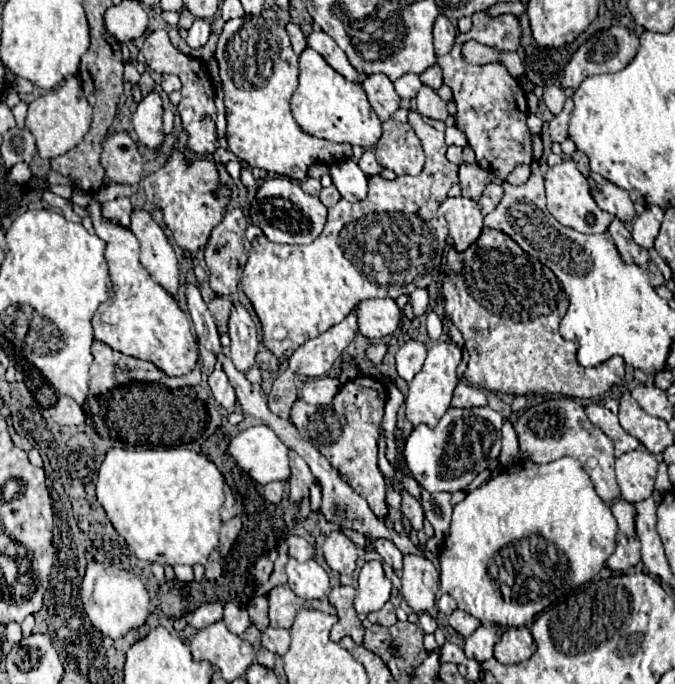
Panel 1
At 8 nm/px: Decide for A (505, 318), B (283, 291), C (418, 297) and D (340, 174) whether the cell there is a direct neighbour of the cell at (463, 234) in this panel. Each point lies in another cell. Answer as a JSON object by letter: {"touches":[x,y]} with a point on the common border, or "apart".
{"A":{"touches":[470,245]},"B":{"touches":[442,217]},"C":"apart","D":"apart"}

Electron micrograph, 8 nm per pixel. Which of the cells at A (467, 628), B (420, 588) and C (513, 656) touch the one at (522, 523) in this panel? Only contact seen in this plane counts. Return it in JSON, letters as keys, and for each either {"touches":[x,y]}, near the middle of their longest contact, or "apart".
{"A":{"touches":[470,614]},"B":{"touches":[438,580]},"C":{"touches":[516,626]}}

